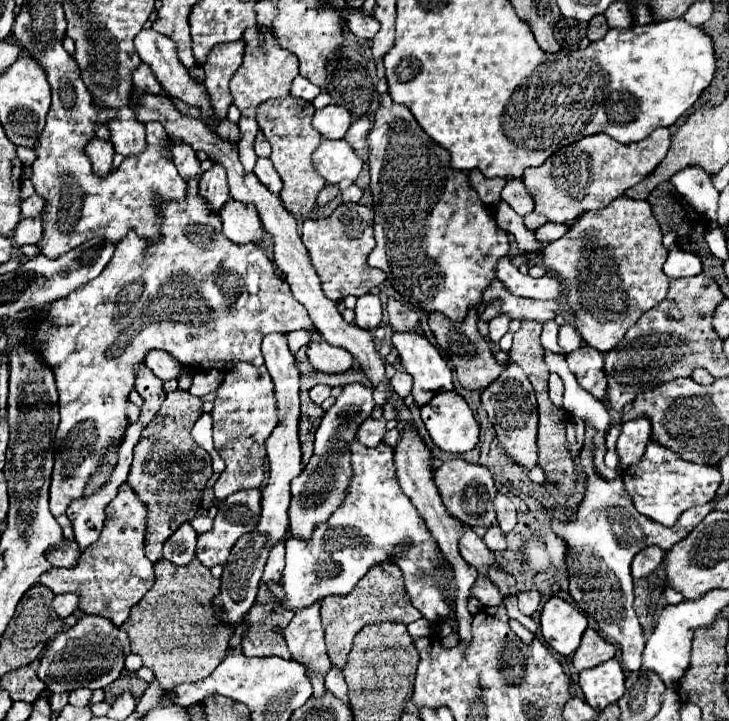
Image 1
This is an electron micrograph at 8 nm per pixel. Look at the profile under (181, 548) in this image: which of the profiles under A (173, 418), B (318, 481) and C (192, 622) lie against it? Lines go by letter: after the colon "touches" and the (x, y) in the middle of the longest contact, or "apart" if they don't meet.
A: touches (171, 535)
B: apart
C: touches (176, 563)

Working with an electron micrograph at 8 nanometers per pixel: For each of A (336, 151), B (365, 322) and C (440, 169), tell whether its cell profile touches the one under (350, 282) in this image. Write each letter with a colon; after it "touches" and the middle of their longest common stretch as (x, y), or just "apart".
A: apart
B: touches (366, 293)
C: touches (373, 248)

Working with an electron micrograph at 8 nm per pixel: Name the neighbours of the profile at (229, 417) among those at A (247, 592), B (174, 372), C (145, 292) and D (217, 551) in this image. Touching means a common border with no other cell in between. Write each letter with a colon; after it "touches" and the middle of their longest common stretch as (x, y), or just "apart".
A: touches (276, 414)
B: apart
C: touches (244, 361)
D: touches (228, 495)

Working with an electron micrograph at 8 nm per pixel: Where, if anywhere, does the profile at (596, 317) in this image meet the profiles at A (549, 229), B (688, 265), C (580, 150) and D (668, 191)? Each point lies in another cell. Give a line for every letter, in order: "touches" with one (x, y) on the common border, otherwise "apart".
A: touches (560, 237)
B: touches (663, 266)
C: touches (597, 209)
D: touches (655, 217)

